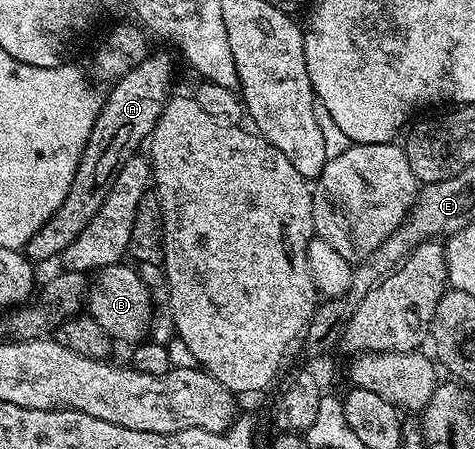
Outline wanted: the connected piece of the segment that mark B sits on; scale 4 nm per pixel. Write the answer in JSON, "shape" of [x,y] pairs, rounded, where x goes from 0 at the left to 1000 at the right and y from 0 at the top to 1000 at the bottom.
{"shape":[[[248,586],[227,590],[223,597],[208,601],[200,610],[198,635],[189,639],[181,684],[187,704],[206,719],[219,737],[223,737],[232,753],[240,759],[265,762],[265,768],[293,766],[314,739],[318,731],[320,699],[324,695],[324,666],[316,659],[314,644],[305,637],[303,626],[293,612],[293,601],[280,592],[269,595],[265,586]]]}

